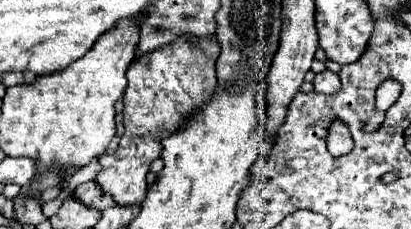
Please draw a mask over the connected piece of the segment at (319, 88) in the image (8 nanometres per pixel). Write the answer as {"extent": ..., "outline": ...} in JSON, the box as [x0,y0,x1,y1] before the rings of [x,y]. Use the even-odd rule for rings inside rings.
{"extent":[313,71,341,95],"outline":[[[323,71],[319,75],[315,75],[313,79],[313,87],[315,87],[315,93],[321,93],[321,95],[335,95],[339,89],[341,89],[341,81],[337,77],[337,73],[333,71]]]}

